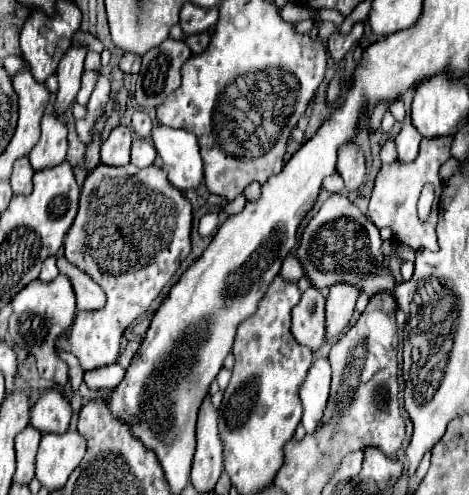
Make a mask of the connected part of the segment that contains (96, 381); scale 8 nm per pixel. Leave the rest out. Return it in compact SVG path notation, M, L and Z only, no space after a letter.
M110 364L110 366L104 366L104 368L84 374L84 382L92 390L94 388L114 390L122 380L124 380L124 368L120 368L120 364Z

